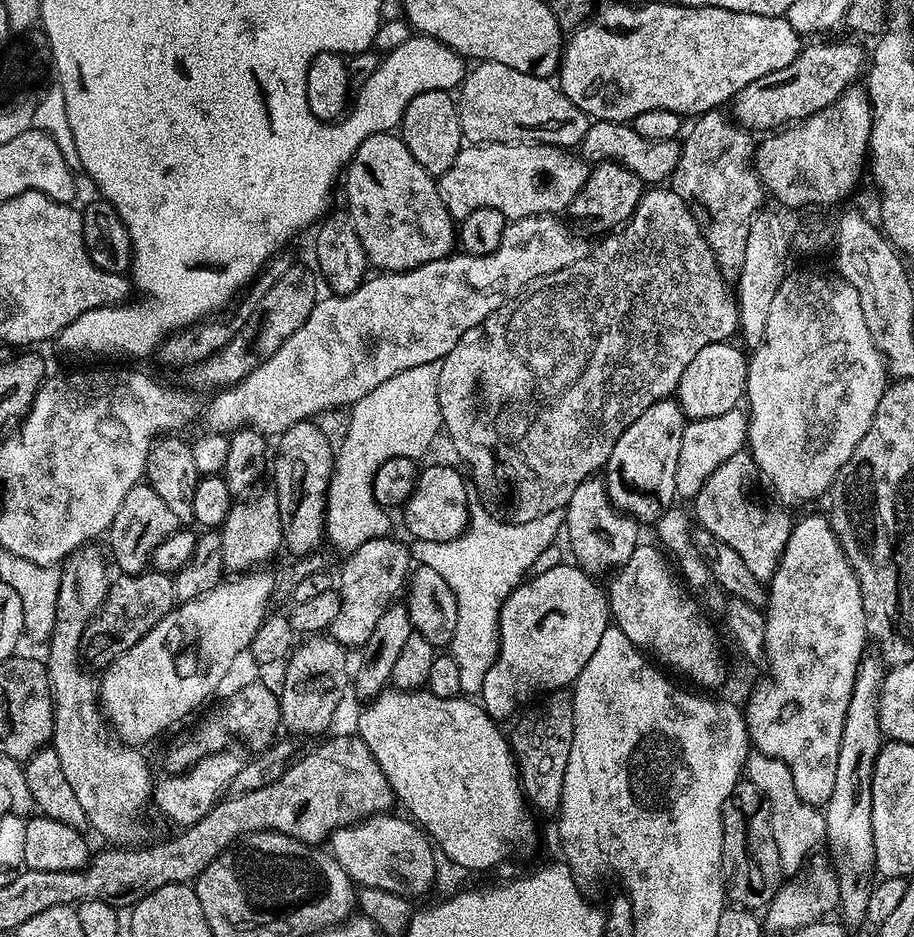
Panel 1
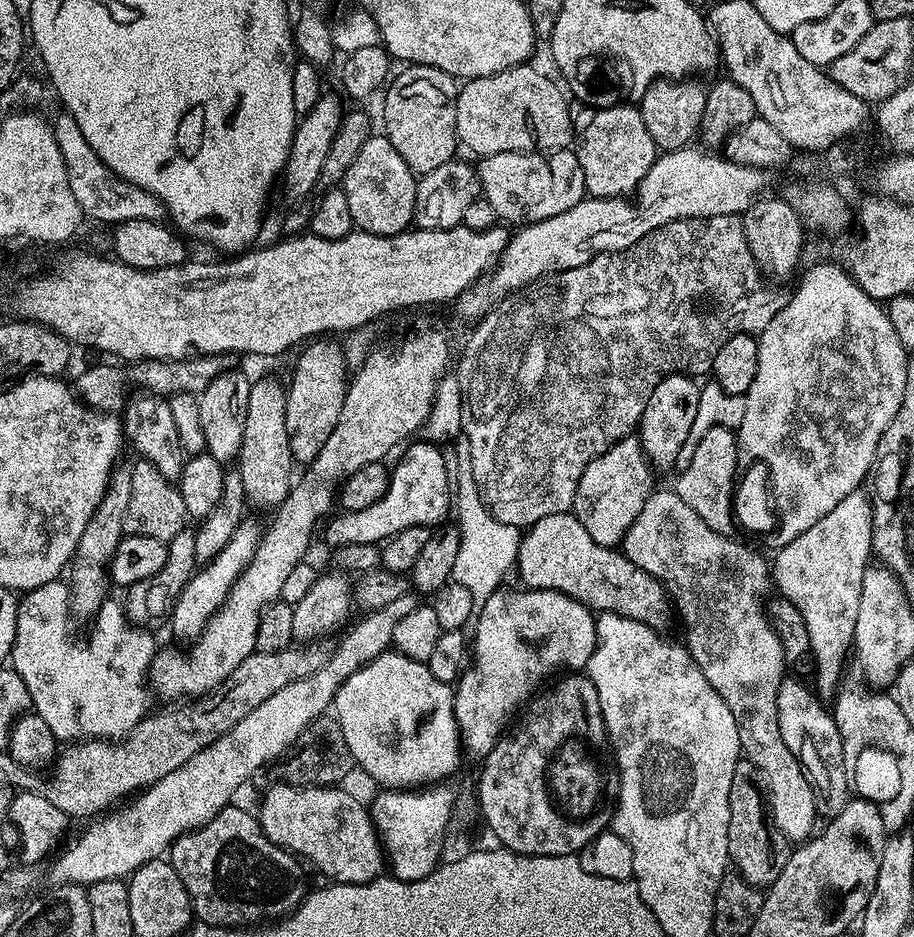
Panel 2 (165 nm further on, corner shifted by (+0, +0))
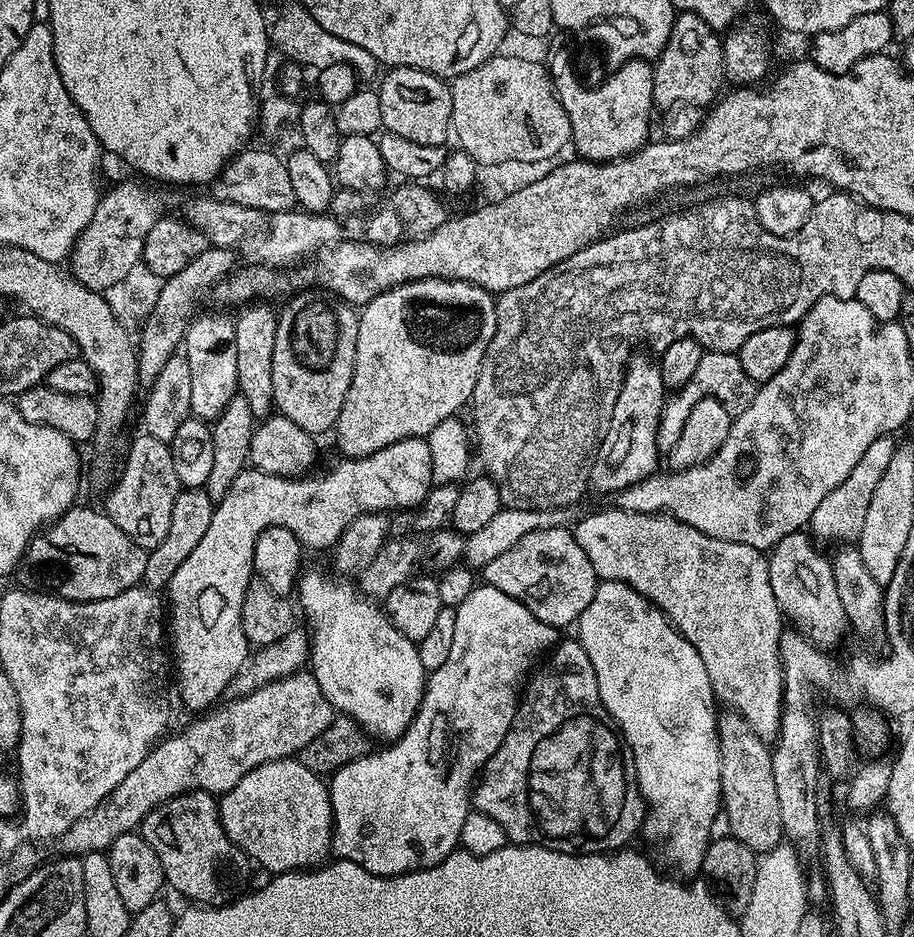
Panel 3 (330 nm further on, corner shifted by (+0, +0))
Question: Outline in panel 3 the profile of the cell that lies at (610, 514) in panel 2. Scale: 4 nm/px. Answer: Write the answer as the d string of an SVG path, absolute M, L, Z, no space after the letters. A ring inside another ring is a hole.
M629 355L624 366L624 381L620 384L618 390L618 402L614 402L612 411L612 421L610 430L602 442L602 446L596 451L596 458L592 461L590 469L591 487L596 487L600 492L609 492L615 494L621 492L623 488L634 486L642 482L647 476L657 471L659 462L662 460L662 448L660 452L660 415L664 412L664 379L660 373L659 363L648 356Z

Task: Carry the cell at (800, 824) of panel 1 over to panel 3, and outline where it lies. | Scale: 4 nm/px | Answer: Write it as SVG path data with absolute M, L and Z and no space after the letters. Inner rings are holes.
M615 506L582 517L574 527L574 535L578 546L586 550L586 558L590 558L590 566L594 566L601 581L620 580L630 585L656 605L682 633L686 642L698 650L698 658L702 658L702 666L706 666L717 701L742 714L742 718L754 726L754 734L761 736L765 742L775 741L784 709L780 633L785 631L786 621L774 598L774 590L770 590L767 555L754 546L742 546L742 542L710 538L710 534L702 534L702 530L663 512L642 514Z

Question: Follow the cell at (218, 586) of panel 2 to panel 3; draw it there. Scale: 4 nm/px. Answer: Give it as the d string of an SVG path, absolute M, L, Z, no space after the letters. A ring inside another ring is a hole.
M411 436L405 440L394 442L390 446L386 446L382 450L378 450L369 456L357 456L355 458L340 458L337 464L332 464L328 468L328 472L313 471L311 474L305 474L298 477L275 476L274 474L266 474L265 472L257 472L255 470L245 470L242 474L238 474L238 478L234 478L234 482L230 486L230 490L226 490L226 494L221 500L215 501L212 509L212 517L210 518L210 527L206 530L202 542L198 542L198 546L194 546L190 556L182 562L182 566L178 566L178 570L174 574L174 578L170 578L166 589L166 604L170 609L170 648L176 656L174 660L174 680L180 683L180 700L188 708L204 708L200 710L208 710L213 707L227 693L228 684L234 678L234 674L238 674L238 670L248 661L250 655L250 645L246 634L242 630L242 598L246 594L246 586L250 579L250 569L254 562L254 542L258 542L258 534L262 530L266 530L270 526L282 526L286 530L290 530L294 535L300 538L300 543L305 549L308 548L325 548L331 550L335 548L336 543L342 538L342 534L346 530L346 526L350 526L350 522L354 522L354 518L358 518L367 512L391 513L397 509L415 509L423 504L429 492L434 487L431 468L430 446L427 439L419 436Z

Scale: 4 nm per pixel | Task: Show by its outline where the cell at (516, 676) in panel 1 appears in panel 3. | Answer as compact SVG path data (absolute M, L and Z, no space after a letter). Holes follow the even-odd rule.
M485 583L473 588L472 593L466 598L466 602L462 602L456 607L454 642L450 645L450 654L447 655L446 662L442 662L442 666L438 666L438 670L434 670L427 677L420 708L413 720L408 723L407 730L397 740L381 747L384 748L381 752L369 751L367 756L358 758L331 773L330 779L327 781L328 797L332 803L331 851L339 859L354 862L375 876L401 876L403 872L420 872L423 868L432 868L435 864L442 863L451 852L457 851L462 834L462 821L466 819L466 814L470 810L470 789L488 759L495 756L496 751L502 746L502 742L514 722L516 705L519 704L522 695L521 685L525 683L526 677L533 671L537 661L557 643L557 640L557 629L539 620L525 604L510 598L510 594L502 594L502 590Z

